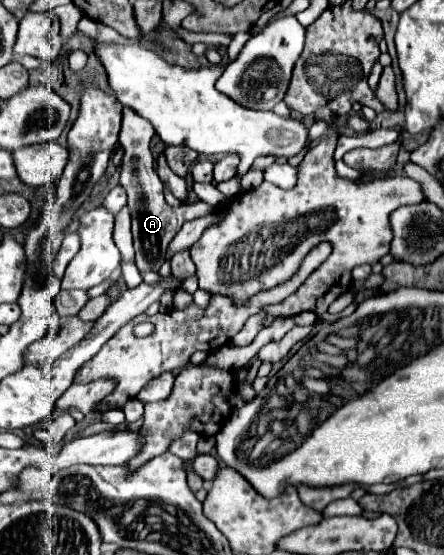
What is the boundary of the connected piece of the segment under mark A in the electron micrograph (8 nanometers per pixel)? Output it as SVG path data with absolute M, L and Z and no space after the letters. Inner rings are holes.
M124 108L122 130L120 130L120 144L124 148L120 184L128 192L128 208L132 212L132 236L134 236L134 248L136 248L136 266L140 272L160 270L166 258L166 248L172 242L174 234L180 230L184 220L194 220L194 218L214 212L214 208L202 200L180 206L180 208L166 204L162 182L158 180L158 174L154 172L154 156L150 154L150 140L154 134L156 130L154 126L150 126L146 118L138 116L132 108Z

